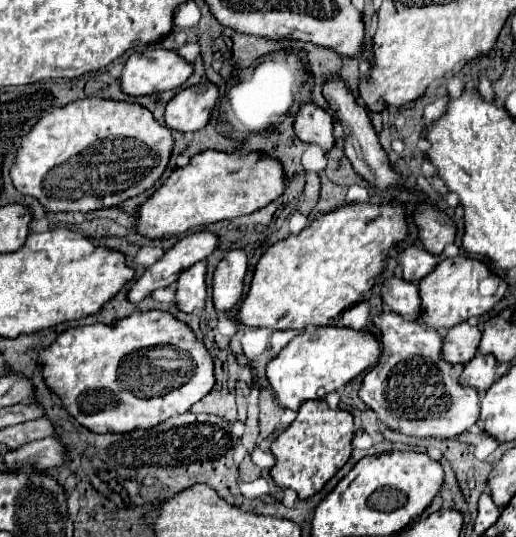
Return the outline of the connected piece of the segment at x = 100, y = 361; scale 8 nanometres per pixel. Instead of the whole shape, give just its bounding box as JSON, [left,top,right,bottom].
[40,311,214,433]

